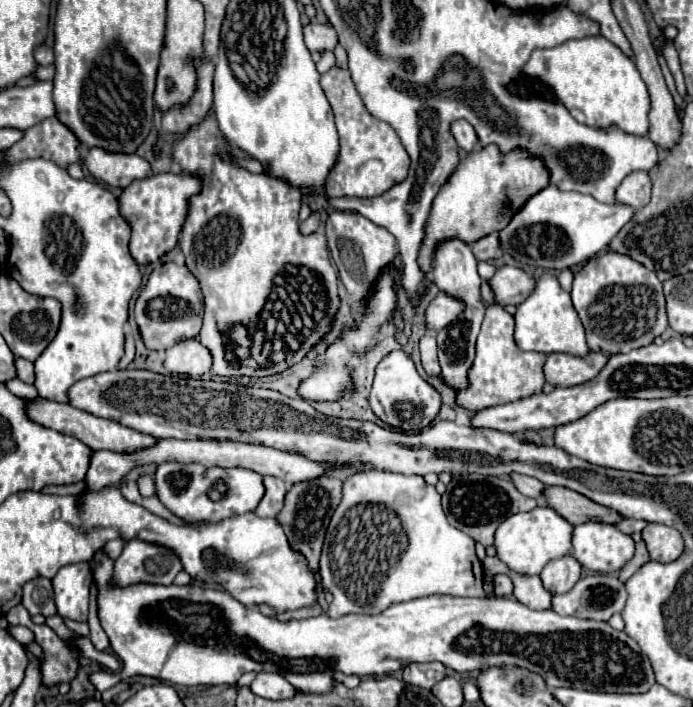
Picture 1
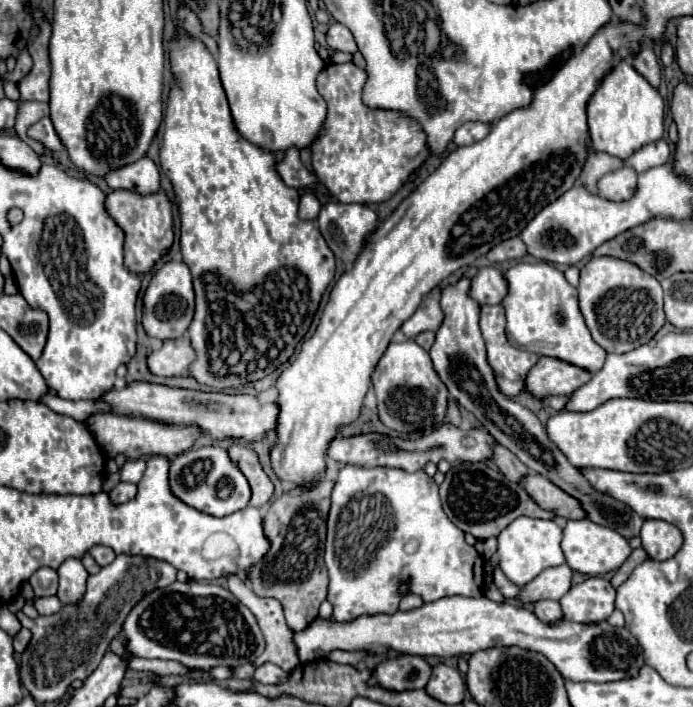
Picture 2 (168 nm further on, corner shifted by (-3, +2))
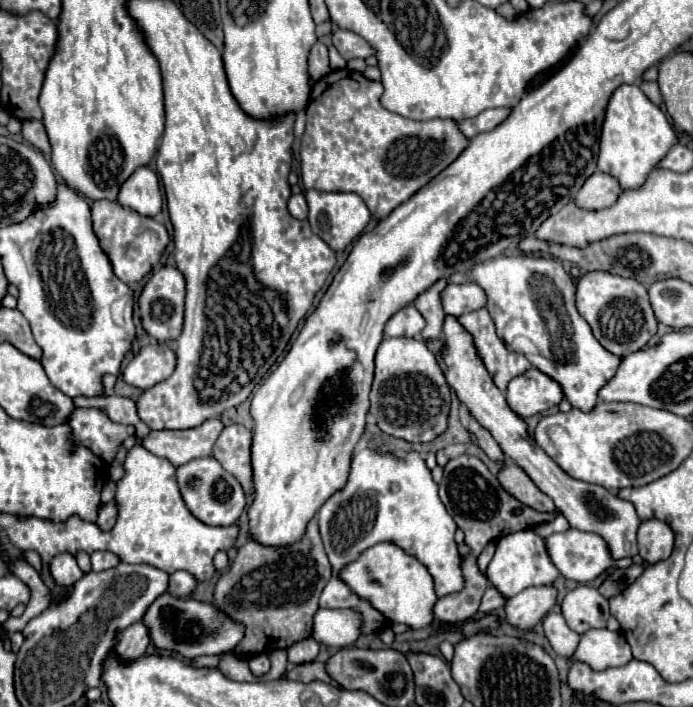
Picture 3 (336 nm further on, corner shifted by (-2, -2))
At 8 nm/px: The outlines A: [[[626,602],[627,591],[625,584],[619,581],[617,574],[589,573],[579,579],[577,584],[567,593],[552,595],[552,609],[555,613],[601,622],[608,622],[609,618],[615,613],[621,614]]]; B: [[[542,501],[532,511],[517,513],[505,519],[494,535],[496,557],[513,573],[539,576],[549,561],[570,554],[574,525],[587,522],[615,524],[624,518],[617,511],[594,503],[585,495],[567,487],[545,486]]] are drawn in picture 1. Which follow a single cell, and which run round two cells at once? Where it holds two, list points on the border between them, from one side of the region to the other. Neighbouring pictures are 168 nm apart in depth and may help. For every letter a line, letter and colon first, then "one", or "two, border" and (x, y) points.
A: one
B: two, border (543, 503), (545, 502), (573, 526)

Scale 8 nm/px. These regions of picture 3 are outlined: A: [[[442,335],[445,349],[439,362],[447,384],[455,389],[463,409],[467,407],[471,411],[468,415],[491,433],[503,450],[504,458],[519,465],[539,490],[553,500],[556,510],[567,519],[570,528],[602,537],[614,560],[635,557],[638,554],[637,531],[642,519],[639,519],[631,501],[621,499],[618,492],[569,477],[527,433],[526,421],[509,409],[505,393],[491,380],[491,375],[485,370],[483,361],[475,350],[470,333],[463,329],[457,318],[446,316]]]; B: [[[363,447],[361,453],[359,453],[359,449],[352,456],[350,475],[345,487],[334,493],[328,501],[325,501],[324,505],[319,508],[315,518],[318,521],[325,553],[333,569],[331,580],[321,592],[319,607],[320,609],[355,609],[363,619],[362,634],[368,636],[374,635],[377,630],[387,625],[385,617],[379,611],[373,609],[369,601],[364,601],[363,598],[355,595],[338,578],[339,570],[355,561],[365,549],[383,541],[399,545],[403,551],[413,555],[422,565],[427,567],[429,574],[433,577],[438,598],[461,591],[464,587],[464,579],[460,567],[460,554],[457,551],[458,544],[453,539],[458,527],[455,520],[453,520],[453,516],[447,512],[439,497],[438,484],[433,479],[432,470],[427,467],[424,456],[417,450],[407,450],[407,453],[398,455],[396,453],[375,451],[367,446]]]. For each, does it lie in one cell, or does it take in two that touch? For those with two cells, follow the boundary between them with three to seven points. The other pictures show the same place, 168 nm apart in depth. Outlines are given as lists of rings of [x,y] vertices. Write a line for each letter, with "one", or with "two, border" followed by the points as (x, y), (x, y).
A: one
B: one

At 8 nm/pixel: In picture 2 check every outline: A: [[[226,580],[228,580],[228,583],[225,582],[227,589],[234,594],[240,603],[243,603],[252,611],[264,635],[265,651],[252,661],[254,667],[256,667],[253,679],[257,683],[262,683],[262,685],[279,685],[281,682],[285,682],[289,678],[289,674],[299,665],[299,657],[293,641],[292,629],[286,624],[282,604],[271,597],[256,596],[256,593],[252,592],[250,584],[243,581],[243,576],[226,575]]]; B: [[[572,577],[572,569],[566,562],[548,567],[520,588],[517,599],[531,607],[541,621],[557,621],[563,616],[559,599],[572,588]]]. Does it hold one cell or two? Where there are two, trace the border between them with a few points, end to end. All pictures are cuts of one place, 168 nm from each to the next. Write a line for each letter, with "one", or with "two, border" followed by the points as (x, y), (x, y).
A: two, border (256, 668), (264, 662), (271, 662), (277, 664), (288, 674)
B: two, border (558, 601), (551, 598), (540, 598), (528, 605)

